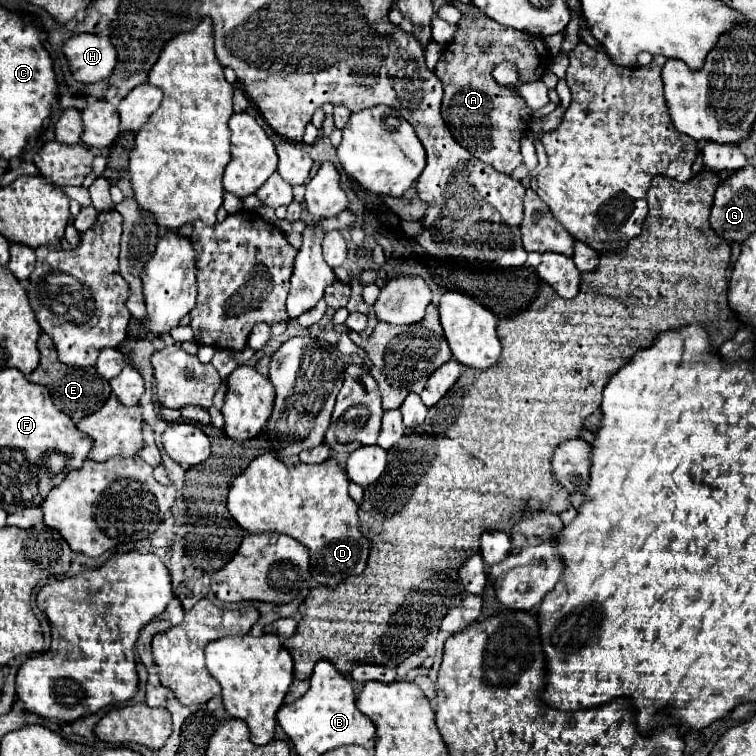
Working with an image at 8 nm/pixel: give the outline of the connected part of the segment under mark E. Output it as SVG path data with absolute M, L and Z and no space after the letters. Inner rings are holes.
M41 334L39 338L39 352L41 352L41 362L35 370L29 372L29 380L35 384L43 384L49 388L51 398L55 402L55 406L61 412L67 412L75 422L81 420L87 414L93 414L95 410L99 410L105 400L111 396L111 386L109 380L105 380L103 376L99 376L93 370L83 370L83 368L75 368L75 366L67 366L63 362L59 362L57 358L57 348L53 344L53 340L47 334Z

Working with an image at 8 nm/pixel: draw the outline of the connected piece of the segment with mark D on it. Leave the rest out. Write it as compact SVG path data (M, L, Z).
M271 452L257 456L231 484L227 496L229 514L247 532L283 532L307 544L313 578L323 586L335 586L349 576L359 576L371 552L371 540L359 526L359 504L349 496L347 472L337 460L323 464L285 464Z

